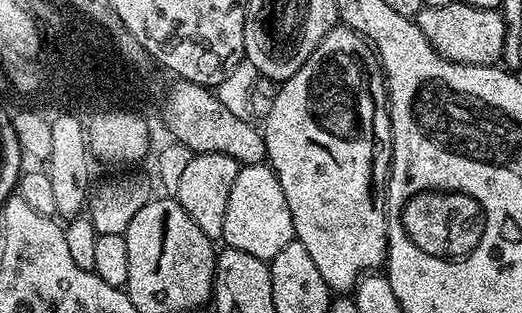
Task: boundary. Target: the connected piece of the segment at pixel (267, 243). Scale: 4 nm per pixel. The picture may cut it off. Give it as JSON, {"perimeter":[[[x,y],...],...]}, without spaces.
{"perimeter":[[[267,163],[241,165],[238,179],[234,179],[234,188],[230,190],[230,200],[226,202],[223,244],[271,263],[274,255],[293,241],[295,235],[286,195],[282,195],[282,183],[278,183],[278,175],[272,166]]]}

